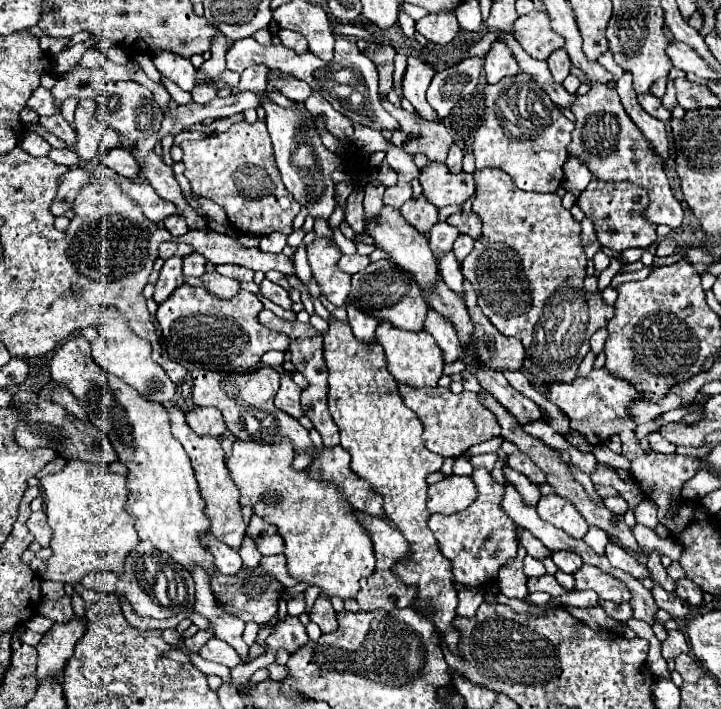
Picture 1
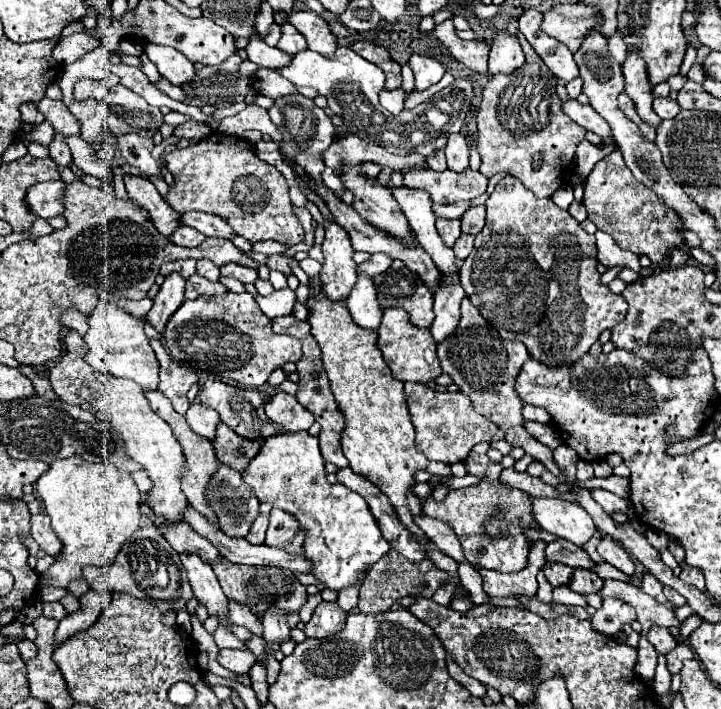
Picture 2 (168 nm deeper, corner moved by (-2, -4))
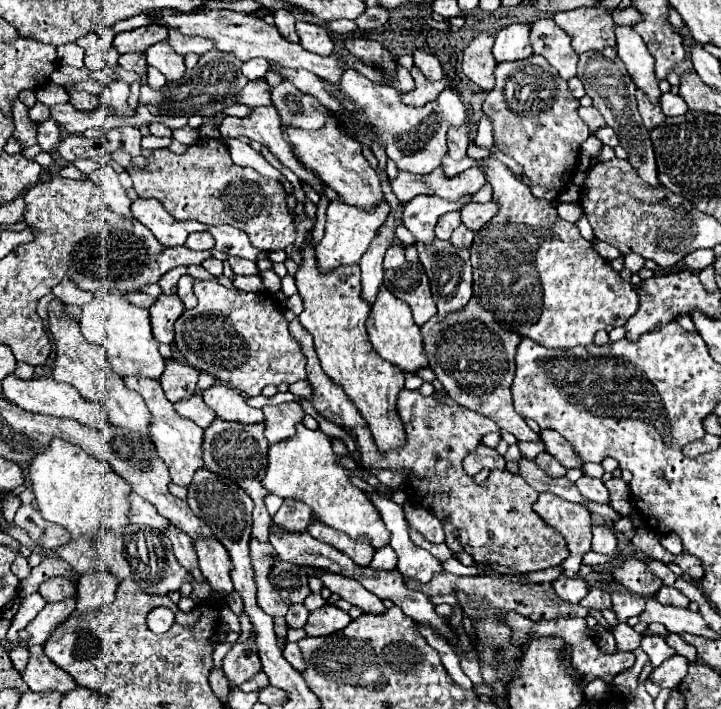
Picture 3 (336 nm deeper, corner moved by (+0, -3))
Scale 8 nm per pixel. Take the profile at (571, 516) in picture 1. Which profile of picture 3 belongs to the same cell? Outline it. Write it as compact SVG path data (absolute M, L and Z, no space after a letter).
M548 492L538 496L538 500L534 502L534 510L538 516L542 516L542 520L548 526L560 532L568 542L570 555L562 562L564 568L562 574L574 578L580 570L582 554L590 550L590 540L592 540L590 512L576 502L562 500Z

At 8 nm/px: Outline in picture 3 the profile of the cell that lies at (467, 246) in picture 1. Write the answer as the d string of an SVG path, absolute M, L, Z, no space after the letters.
M460 224L460 226L454 230L454 234L452 234L450 242L452 242L456 248L470 248L472 238L474 238L474 234L472 234L466 226L462 226L462 224Z

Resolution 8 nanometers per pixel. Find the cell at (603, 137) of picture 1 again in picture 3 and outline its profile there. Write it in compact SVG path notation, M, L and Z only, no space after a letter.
M640 90L636 92L636 102L638 102L638 112L640 112L640 116L642 116L642 122L644 122L644 126L646 126L648 130L664 124L666 116L660 112L660 106L650 104L644 92L640 92Z

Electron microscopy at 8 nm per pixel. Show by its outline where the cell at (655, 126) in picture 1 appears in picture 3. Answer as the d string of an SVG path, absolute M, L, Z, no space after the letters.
M616 26L614 34L616 34L616 52L620 60L626 64L626 70L632 76L636 88L640 88L648 96L648 100L656 104L662 92L654 76L654 58L646 50L644 40L630 26Z

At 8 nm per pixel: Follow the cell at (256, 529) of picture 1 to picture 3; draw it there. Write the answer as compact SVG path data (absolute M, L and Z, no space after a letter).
M284 500L282 508L272 516L272 524L284 532L308 532L308 524L312 522L312 510L302 504L288 504L296 500Z

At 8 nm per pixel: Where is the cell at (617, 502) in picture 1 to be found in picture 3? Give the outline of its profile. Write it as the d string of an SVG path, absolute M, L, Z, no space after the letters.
M582 476L578 482L576 482L580 494L586 498L586 500L592 500L592 502L598 502L598 504L608 504L608 488L604 486L602 480L598 478L590 478L590 476Z

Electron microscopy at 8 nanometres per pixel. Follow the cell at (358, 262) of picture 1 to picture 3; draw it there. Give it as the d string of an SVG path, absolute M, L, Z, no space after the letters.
M388 248L388 252L384 254L384 270L388 268L398 268L404 262L404 250L402 248Z

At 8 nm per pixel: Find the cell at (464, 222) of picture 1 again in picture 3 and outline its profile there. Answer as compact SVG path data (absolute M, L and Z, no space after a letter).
M492 200L486 202L486 204L466 204L466 206L460 210L460 214L462 214L462 224L464 224L468 230L472 230L472 232L476 232L478 228L482 228L496 212L498 212L498 206L496 206Z

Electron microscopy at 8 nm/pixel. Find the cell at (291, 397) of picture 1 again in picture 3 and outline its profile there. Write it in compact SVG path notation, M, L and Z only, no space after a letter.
M286 402L280 406L264 406L264 424L266 424L266 440L270 444L282 442L296 432L296 424L302 422L304 410L298 402Z

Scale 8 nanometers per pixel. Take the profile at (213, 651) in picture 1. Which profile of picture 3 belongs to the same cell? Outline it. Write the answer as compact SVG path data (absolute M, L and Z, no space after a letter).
M238 642L232 646L232 650L224 656L224 674L228 680L236 686L250 680L254 674L258 674L258 652L256 644L252 642Z

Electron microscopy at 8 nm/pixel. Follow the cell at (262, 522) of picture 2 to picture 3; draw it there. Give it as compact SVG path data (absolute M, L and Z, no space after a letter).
M216 418L206 430L204 430L204 466L220 476L226 476L234 480L240 488L248 492L248 496L254 500L254 512L252 512L252 538L256 540L268 540L270 536L270 514L264 506L264 496L268 494L260 480L264 478L266 464L268 464L268 440L264 436L264 424L238 424L238 422L226 422Z

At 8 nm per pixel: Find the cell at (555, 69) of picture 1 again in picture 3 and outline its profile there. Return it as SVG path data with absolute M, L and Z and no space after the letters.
M536 18L530 24L530 44L534 54L544 56L550 66L558 70L558 76L570 80L576 76L576 62L578 54L570 46L570 38L562 32L554 20L550 18Z

